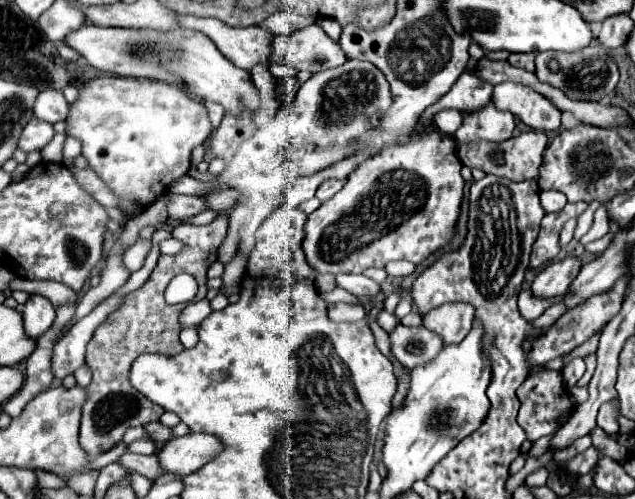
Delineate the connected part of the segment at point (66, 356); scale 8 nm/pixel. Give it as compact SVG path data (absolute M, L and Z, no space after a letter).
M112 293L106 301L100 301L92 313L88 313L70 327L70 331L54 347L52 355L54 377L64 379L66 375L74 373L78 367L84 365L86 345L92 339L94 331L98 329L98 325L102 325L108 319L108 315L112 315L124 303L124 299L126 295Z

